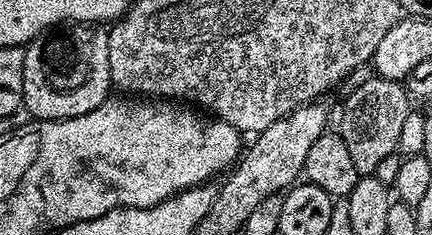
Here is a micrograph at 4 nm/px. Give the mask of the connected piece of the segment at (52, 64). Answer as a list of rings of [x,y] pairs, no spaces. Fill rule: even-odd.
[[[64,23],[42,31],[25,47],[23,107],[35,121],[72,119],[93,113],[112,94],[108,28],[97,23]]]

